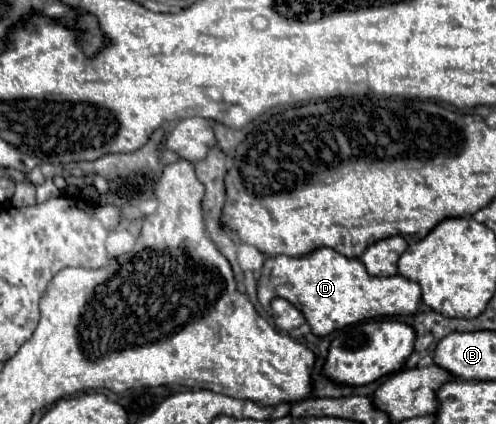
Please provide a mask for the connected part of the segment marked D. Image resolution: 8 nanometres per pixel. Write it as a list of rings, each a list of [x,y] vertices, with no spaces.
[[[317,248],[301,258],[267,258],[257,282],[257,292],[263,306],[267,306],[273,298],[289,300],[297,310],[301,310],[315,336],[327,336],[333,330],[361,320],[415,314],[417,304],[421,302],[421,288],[415,282],[403,276],[369,276],[357,258],[345,258],[331,248]]]

